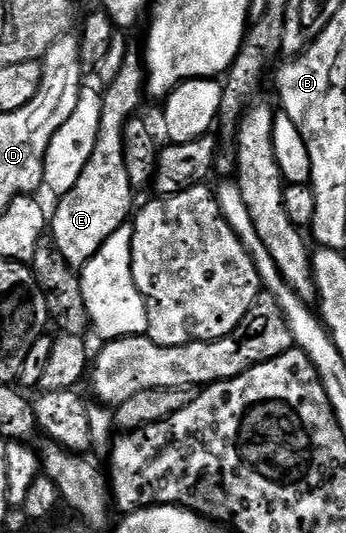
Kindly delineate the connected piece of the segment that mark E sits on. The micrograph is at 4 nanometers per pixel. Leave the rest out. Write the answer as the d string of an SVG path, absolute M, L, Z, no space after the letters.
M126 51L119 74L110 84L104 85L99 114L99 138L95 138L95 150L79 174L79 182L60 197L57 209L51 212L51 235L59 254L67 258L71 267L78 270L134 215L135 189L127 178L127 162L123 162L123 130L129 119L136 117L141 108L141 99L147 96L145 61L140 51Z

